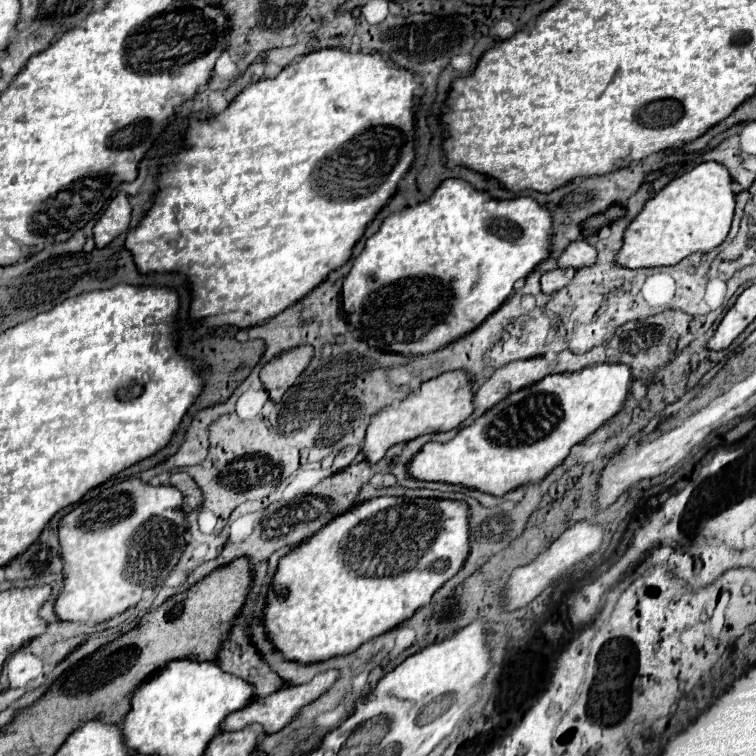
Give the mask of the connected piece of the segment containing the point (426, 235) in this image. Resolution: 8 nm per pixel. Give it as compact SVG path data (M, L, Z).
M456 178L444 180L428 200L424 200L424 202L420 202L416 206L404 208L400 212L394 212L388 218L384 218L380 230L366 240L366 246L360 252L360 256L354 258L352 270L344 278L344 286L342 286L342 306L344 306L344 312L346 312L346 322L348 322L350 332L356 338L364 340L372 348L380 348L382 352L394 352L394 354L402 354L402 356L430 354L430 352L436 352L436 350L448 346L452 340L458 340L460 336L464 336L468 332L472 332L474 328L478 328L486 320L486 316L496 312L498 306L524 282L524 278L542 260L548 258L548 254L550 254L550 228L552 228L550 212L544 206L536 204L536 200L532 200L532 198L494 200L486 192L474 190L464 180L456 180Z

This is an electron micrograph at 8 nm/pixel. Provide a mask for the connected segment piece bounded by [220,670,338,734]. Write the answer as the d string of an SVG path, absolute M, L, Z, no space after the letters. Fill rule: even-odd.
M326 670L326 672L320 672L316 674L310 682L306 684L300 684L300 686L284 686L280 688L280 692L274 692L272 696L266 696L266 698L256 698L252 700L252 704L248 704L248 708L242 708L240 712L234 712L232 716L228 716L228 720L224 720L224 724L220 726L222 732L228 732L228 730L242 730L244 726L248 724L260 724L264 728L266 734L274 734L278 730L282 730L286 724L290 724L290 720L298 714L298 710L306 704L310 704L312 700L320 698L336 680L338 672L336 670Z

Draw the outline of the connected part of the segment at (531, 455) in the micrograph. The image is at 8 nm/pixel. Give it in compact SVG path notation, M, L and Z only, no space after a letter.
M598 364L588 366L580 372L550 374L532 386L506 396L500 404L484 412L484 416L474 420L470 426L464 426L452 440L444 444L428 442L408 462L408 474L416 480L460 484L492 496L504 496L518 486L536 484L568 456L574 444L580 444L586 436L596 432L612 416L616 416L616 412L622 408L624 400L630 394L630 384L632 374L626 364Z

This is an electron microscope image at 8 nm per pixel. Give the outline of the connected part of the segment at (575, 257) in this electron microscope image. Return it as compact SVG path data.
M584 240L570 242L566 246L566 250L562 252L562 256L558 258L560 268L566 268L566 266L582 268L582 266L590 266L594 262L596 262L596 248L590 246L588 242L584 242Z

